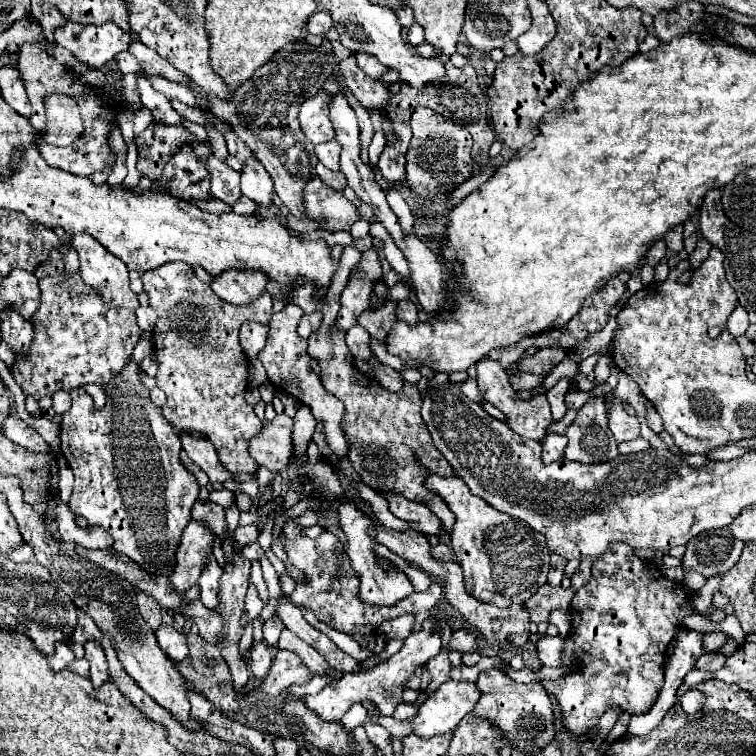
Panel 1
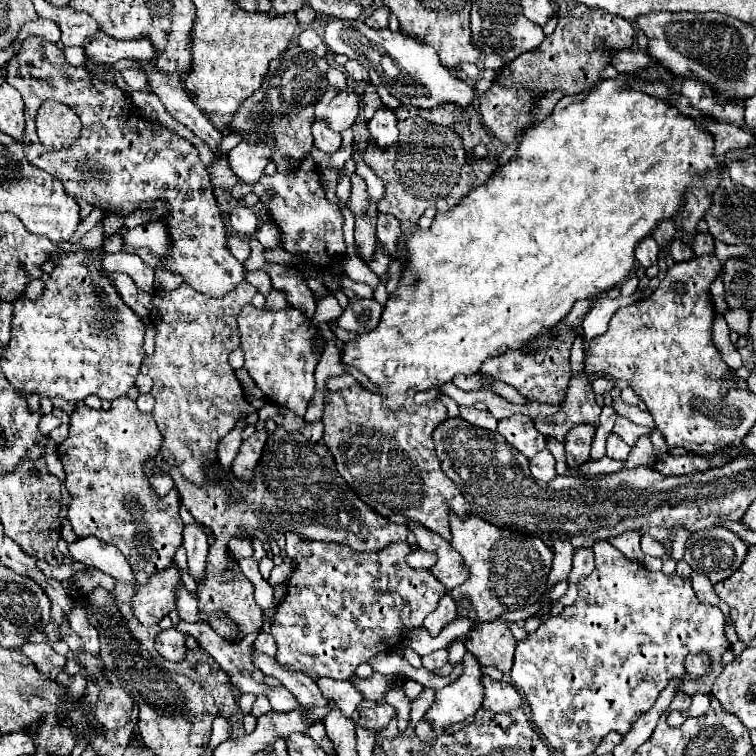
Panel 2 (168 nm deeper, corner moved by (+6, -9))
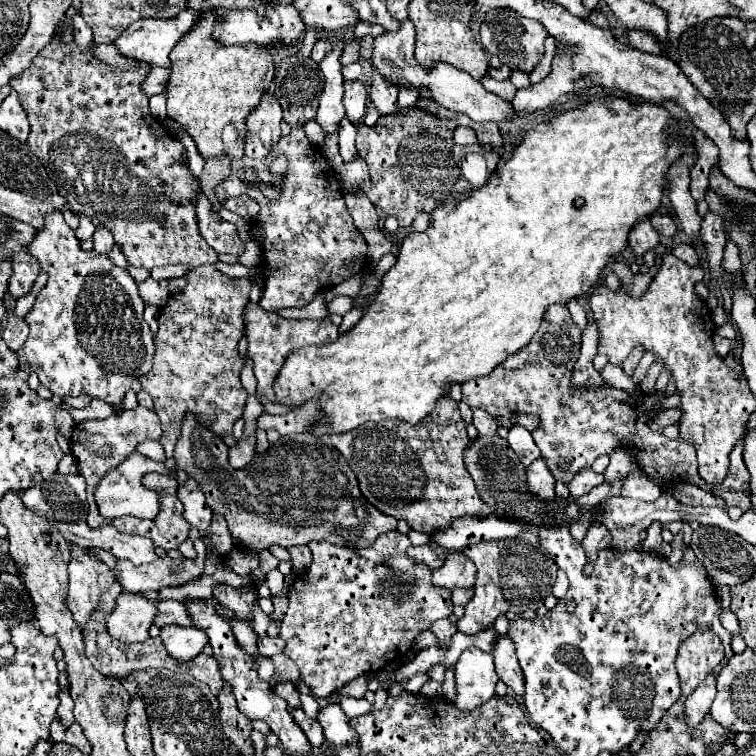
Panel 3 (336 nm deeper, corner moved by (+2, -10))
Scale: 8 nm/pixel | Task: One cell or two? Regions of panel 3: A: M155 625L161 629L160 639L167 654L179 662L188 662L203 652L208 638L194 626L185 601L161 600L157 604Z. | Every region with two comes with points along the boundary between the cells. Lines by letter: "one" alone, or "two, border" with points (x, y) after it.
A: two, border (193, 626), (180, 626), (171, 623), (162, 628)

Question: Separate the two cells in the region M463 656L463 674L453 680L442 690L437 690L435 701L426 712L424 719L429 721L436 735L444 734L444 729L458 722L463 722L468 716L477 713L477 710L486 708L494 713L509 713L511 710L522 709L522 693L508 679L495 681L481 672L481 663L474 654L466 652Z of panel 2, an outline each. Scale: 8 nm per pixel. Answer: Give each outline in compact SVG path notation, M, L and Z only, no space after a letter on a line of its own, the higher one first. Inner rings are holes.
M474 654L463 656L463 674L442 690L437 690L435 701L426 712L424 719L429 721L436 735L444 734L444 729L481 709L484 700L483 672L481 663Z
M483 675L484 700L482 708L494 713L509 713L511 710L522 709L522 693L508 679L495 681L488 675Z

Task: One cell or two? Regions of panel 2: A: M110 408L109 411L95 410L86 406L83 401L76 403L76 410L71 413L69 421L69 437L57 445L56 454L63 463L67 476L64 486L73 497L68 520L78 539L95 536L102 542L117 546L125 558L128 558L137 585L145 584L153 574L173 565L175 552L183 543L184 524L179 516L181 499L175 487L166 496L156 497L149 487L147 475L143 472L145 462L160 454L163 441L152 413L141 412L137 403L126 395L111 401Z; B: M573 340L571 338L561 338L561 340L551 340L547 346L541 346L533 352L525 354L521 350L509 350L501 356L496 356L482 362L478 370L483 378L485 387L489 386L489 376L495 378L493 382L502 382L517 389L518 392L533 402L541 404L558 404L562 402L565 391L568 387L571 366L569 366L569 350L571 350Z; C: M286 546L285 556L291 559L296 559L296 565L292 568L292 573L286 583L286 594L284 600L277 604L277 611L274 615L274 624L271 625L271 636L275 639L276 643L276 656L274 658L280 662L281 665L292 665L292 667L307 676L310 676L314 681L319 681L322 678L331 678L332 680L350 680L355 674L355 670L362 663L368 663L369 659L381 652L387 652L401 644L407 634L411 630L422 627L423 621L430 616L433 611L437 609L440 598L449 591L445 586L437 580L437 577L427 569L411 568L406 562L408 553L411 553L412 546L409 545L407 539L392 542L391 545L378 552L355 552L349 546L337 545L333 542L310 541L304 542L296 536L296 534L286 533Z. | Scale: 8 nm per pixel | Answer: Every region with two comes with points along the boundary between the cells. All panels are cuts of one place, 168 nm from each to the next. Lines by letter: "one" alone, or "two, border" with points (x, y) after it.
A: one
B: one
C: one

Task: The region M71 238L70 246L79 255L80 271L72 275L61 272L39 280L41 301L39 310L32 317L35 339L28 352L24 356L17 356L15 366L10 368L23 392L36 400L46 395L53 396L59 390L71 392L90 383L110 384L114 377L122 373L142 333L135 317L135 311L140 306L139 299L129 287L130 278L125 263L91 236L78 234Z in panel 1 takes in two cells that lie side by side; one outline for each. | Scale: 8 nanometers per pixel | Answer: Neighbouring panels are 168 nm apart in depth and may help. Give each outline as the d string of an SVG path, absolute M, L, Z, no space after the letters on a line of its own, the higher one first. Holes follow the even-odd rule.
M78 234L71 237L70 246L77 251L80 260L80 275L88 287L98 292L99 298L111 309L129 309L135 312L140 306L138 295L130 289L130 278L127 266L119 257L115 257L107 249L103 248L93 237L86 234Z
M61 272L54 276L43 277L39 280L39 289L41 290L41 301L39 305L39 310L32 317L33 328L35 328L35 339L33 339L31 347L28 349L28 352L24 356L16 357L16 364L10 368L10 372L13 375L15 382L19 384L21 389L25 394L32 395L36 400L40 400L41 397L53 396L54 393L59 390L71 392L74 389L83 388L90 383L99 384L99 385L108 385L112 379L118 374L122 373L123 366L126 365L127 361L132 357L132 352L135 345L138 344L140 340L140 333L142 330L137 324L136 313L130 311L129 309L111 309L110 306L103 303L102 299L99 298L98 292L95 292L91 287L88 287L83 282L80 272L69 275L65 272Z

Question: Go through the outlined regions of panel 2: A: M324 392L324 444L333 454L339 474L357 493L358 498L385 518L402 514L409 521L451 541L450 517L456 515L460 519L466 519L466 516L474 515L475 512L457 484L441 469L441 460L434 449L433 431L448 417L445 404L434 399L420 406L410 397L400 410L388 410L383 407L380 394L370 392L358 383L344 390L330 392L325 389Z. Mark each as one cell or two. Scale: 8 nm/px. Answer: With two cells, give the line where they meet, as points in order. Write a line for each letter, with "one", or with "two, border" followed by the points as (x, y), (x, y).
A: one

